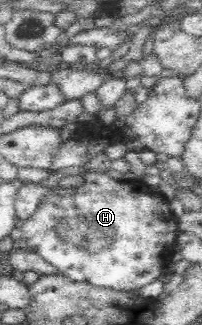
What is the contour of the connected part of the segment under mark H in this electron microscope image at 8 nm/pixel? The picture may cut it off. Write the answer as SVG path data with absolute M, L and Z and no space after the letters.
M85 172L84 183L71 189L71 194L57 197L49 192L44 195L37 209L20 227L27 249L39 254L44 261L53 264L62 276L93 287L115 291L135 292L161 279L161 271L171 263L175 253L175 239L179 233L176 217L165 196L141 191L137 183L123 182L123 177L101 172Z

